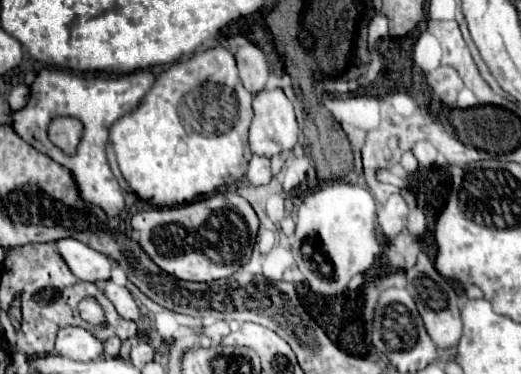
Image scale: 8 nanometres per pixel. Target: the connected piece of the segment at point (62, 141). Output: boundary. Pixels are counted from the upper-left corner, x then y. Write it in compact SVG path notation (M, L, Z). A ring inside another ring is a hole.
M55 117L49 123L49 139L59 147L65 155L75 155L75 147L79 145L79 139L83 137L83 123L75 117Z

